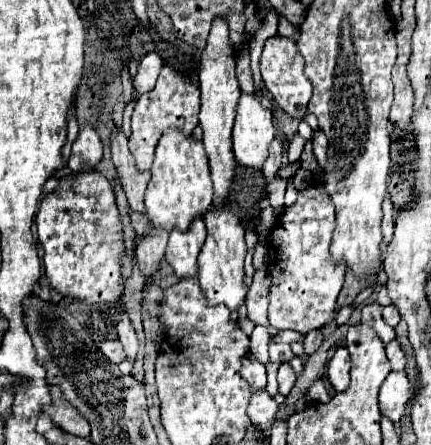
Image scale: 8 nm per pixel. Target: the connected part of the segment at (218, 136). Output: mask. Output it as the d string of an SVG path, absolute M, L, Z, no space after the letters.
M216 17L216 21L212 21L212 29L200 57L200 89L202 89L200 125L204 129L202 143L210 159L216 205L224 205L232 177L234 177L234 169L236 169L236 159L232 153L232 125L234 125L234 113L236 113L236 105L242 91L234 75L234 69L236 69L236 59L234 59L234 49L230 43L228 21L224 21L224 17Z

